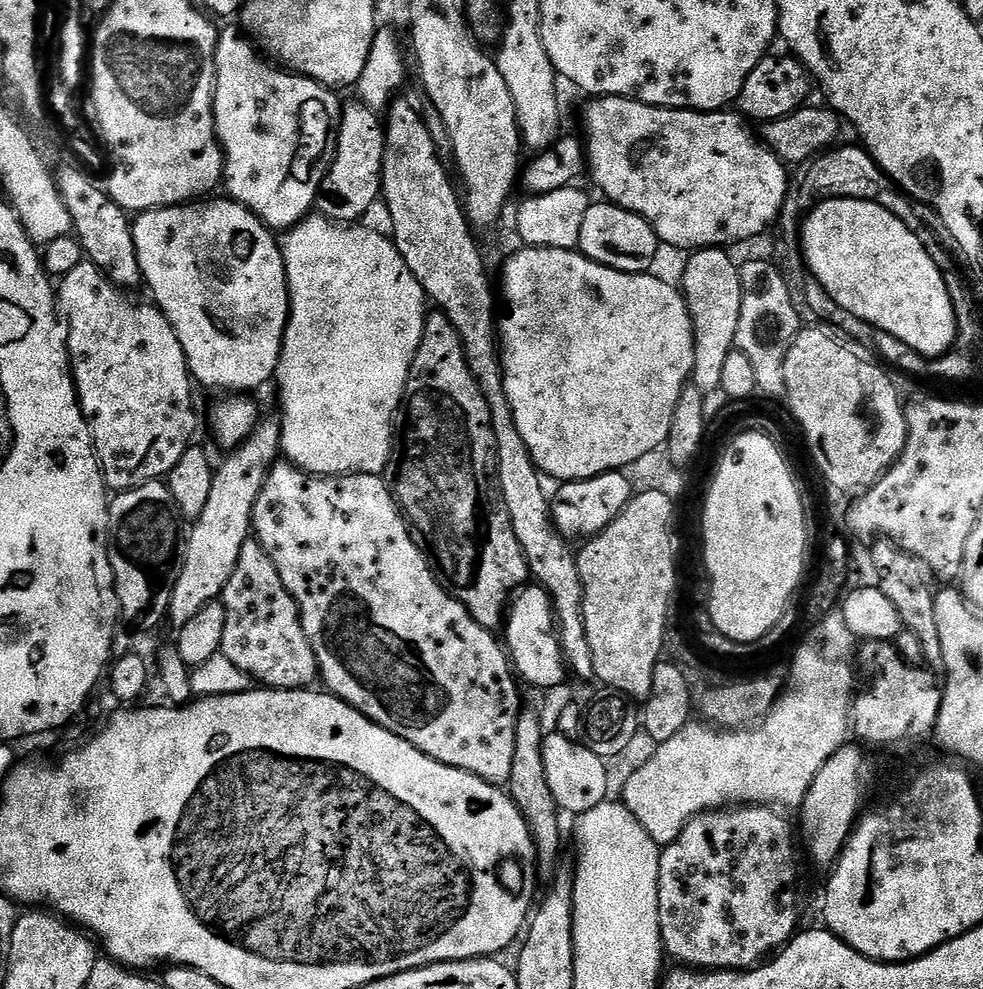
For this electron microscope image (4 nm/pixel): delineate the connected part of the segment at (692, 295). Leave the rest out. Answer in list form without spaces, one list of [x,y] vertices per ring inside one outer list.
[[[723,247],[701,248],[693,251],[684,264],[682,295],[688,303],[694,340],[694,366],[691,383],[705,394],[715,393],[722,382],[726,357],[736,348],[738,322],[742,313],[743,286],[740,268],[730,262]]]

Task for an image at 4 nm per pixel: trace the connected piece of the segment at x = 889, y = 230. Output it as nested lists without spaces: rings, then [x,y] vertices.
[[[836,196],[833,200],[820,201],[805,216],[808,217],[800,236],[798,232],[802,259],[811,279],[817,280],[842,310],[854,318],[862,318],[862,322],[871,324],[873,329],[900,339],[910,351],[916,351],[923,358],[935,358],[953,351],[958,327],[952,296],[944,281],[945,273],[940,272],[935,258],[913,229],[872,198]]]

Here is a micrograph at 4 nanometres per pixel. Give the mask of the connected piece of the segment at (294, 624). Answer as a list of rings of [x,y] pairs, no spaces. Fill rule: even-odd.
[[[249,538],[242,546],[238,566],[234,566],[234,574],[230,574],[230,582],[226,582],[224,587],[222,603],[226,610],[226,630],[222,630],[220,652],[230,658],[238,670],[268,690],[308,690],[315,685],[312,683],[317,683],[320,668],[316,665],[316,655],[300,621],[300,607],[286,586],[282,586],[282,578],[278,570],[274,570],[274,562],[256,539]]]

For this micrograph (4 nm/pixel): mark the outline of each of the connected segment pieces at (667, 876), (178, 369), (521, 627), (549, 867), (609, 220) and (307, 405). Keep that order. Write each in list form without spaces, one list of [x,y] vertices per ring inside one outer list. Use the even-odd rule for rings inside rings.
[[[759,804],[699,812],[673,844],[663,845],[658,918],[660,941],[671,959],[673,956],[676,962],[693,970],[751,970],[797,935],[796,923],[800,920],[800,896],[796,893],[796,879],[800,876],[800,864],[796,861],[798,836],[793,821],[791,824],[783,814],[775,807]]]
[[[91,262],[82,263],[76,269],[70,270],[70,274],[66,274],[58,284],[58,308],[68,330],[68,359],[72,361],[72,379],[76,381],[76,397],[80,399],[80,408],[88,420],[88,428],[92,431],[92,443],[96,457],[100,459],[100,469],[104,471],[104,483],[116,492],[126,492],[129,488],[137,488],[152,480],[163,481],[168,473],[174,470],[174,466],[178,466],[178,458],[182,458],[182,454],[193,443],[192,435],[196,432],[196,408],[192,405],[194,381],[188,370],[188,359],[182,350],[182,342],[178,342],[178,334],[174,334],[170,322],[155,303],[143,304],[132,296],[135,295],[116,287],[106,278],[101,268]]]
[[[525,586],[513,595],[508,605],[503,632],[510,663],[515,675],[523,683],[525,680],[536,688],[556,688],[563,682],[564,672],[566,676],[564,652],[560,649],[560,637],[552,600],[544,588]]]
[[[521,707],[520,717],[514,734],[514,758],[510,766],[510,778],[506,791],[518,806],[522,818],[532,835],[536,847],[536,866],[541,881],[551,881],[556,875],[560,860],[560,816],[561,809],[556,807],[554,794],[550,794],[550,782],[546,782],[546,766],[542,766],[542,746],[546,729],[540,721],[540,712],[536,708]]]
[[[611,202],[603,203],[589,203],[586,218],[582,218],[579,251],[595,264],[604,264],[619,272],[647,273],[651,269],[648,267],[656,260],[656,251],[661,251],[662,248],[655,230],[638,213],[620,208]]]
[[[309,214],[295,224],[293,228],[287,229],[285,240],[282,240],[282,251],[284,253],[284,265],[286,266],[286,274],[288,275],[288,302],[290,311],[288,314],[288,325],[284,331],[284,345],[280,351],[280,361],[276,367],[274,384],[280,387],[280,413],[278,419],[280,429],[282,430],[282,438],[280,439],[280,450],[283,459],[287,463],[293,464],[295,468],[300,468],[303,472],[309,472],[311,476],[353,476],[354,474],[370,474],[371,476],[381,475],[388,467],[388,459],[392,453],[392,430],[396,419],[396,411],[400,409],[400,403],[404,397],[404,387],[408,385],[408,375],[412,369],[412,359],[416,357],[416,351],[420,345],[420,339],[424,333],[424,317],[426,315],[426,297],[424,288],[418,282],[418,278],[414,278],[414,274],[410,274],[410,266],[406,266],[406,262],[402,258],[402,254],[396,248],[396,244],[387,235],[379,236],[372,228],[360,228],[364,226],[345,226],[337,224],[335,220],[328,220],[319,214]]]

